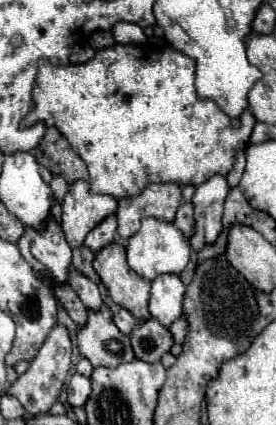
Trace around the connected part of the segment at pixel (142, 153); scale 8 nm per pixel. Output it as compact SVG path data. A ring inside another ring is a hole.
M115 44L97 50L95 58L85 64L53 66L51 62L39 62L37 82L33 88L35 106L23 120L23 128L45 122L55 126L81 156L89 170L89 184L93 194L109 194L117 200L137 196L147 184L175 182L179 186L199 186L215 174L227 176L233 168L235 148L247 146L256 120L248 111L240 116L240 126L231 128L229 116L213 100L201 100L195 92L195 60L167 46L151 51L151 47L131 44Z

